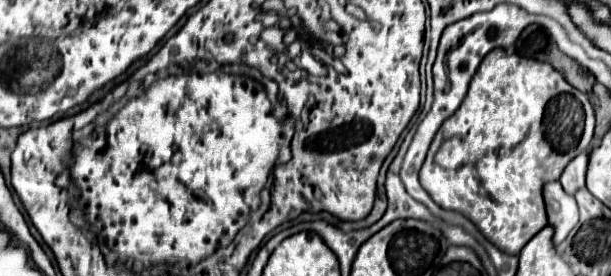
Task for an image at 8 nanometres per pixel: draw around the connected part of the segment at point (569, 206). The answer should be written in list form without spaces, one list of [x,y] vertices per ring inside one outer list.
[[[553,181],[543,187],[543,201],[549,227],[553,227],[553,243],[559,245],[579,221],[575,197],[565,195],[559,181]]]

